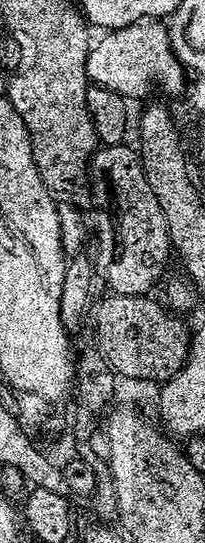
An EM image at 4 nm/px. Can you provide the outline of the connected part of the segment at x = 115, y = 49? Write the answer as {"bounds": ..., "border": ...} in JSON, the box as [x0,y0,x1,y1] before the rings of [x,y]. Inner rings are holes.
{"bounds":[87,21,189,101],"border":[[[144,21],[134,23],[128,27],[122,27],[116,31],[106,32],[102,36],[104,39],[100,43],[96,42],[87,54],[87,77],[94,86],[104,87],[110,91],[116,91],[128,101],[134,99],[146,100],[151,90],[156,87],[159,91],[164,91],[167,95],[184,94],[189,83],[189,75],[179,58],[175,56],[175,51],[171,47],[170,30],[162,22]]]}

